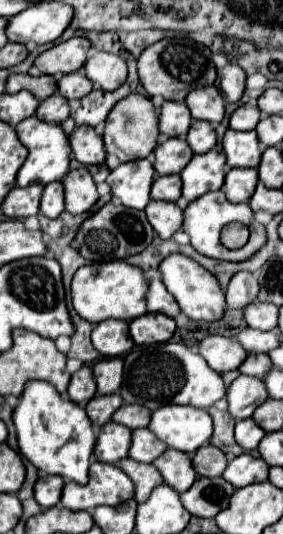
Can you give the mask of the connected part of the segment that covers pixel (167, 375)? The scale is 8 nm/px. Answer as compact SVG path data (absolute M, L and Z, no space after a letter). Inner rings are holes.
M167 341L167 343L159 343L159 345L133 347L133 351L125 355L125 379L123 379L123 385L121 385L121 391L119 391L119 395L123 397L125 403L139 403L139 405L145 405L151 411L155 411L163 405L169 405L169 403L207 409L215 401L219 401L221 397L225 397L225 393L227 393L227 387L225 387L221 375L217 371L213 371L199 353L195 353L193 349L189 349L183 343Z

